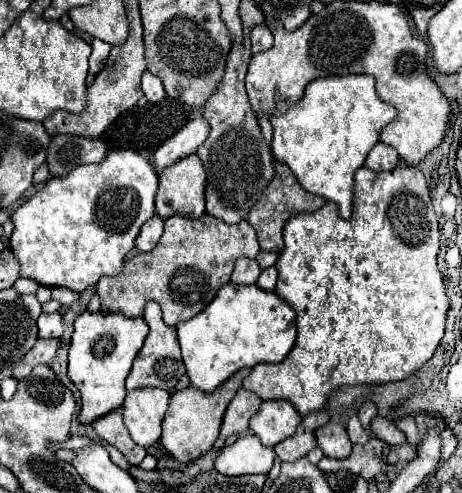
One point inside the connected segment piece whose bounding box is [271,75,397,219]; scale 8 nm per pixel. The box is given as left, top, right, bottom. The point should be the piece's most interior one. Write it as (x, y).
(323, 138)

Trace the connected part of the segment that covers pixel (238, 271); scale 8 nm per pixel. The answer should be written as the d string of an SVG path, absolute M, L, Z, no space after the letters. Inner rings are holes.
M239 259L235 263L231 283L235 283L235 285L253 285L259 275L261 275L261 269L259 269L255 259Z

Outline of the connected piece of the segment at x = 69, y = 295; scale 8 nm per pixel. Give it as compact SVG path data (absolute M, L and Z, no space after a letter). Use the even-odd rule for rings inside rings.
M61 287L51 289L51 299L59 301L61 305L71 305L73 301L77 301L77 297L79 297L79 293L73 293L69 289L61 289Z

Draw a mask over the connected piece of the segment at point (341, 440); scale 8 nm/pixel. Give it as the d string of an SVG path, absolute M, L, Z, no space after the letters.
M329 421L327 425L323 425L315 431L315 437L317 437L317 445L321 447L325 457L331 457L331 459L349 457L353 445L351 445L351 441L347 437L347 431L341 423Z

